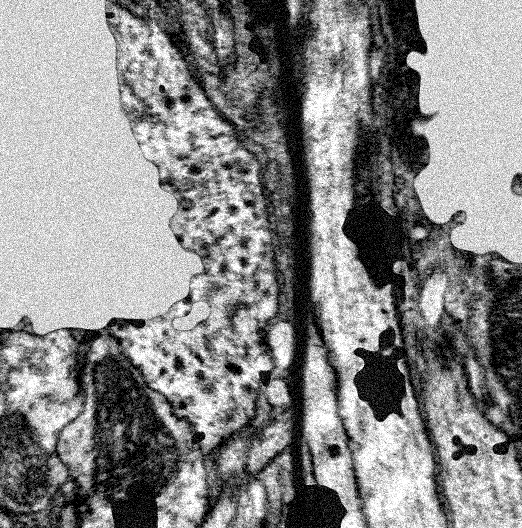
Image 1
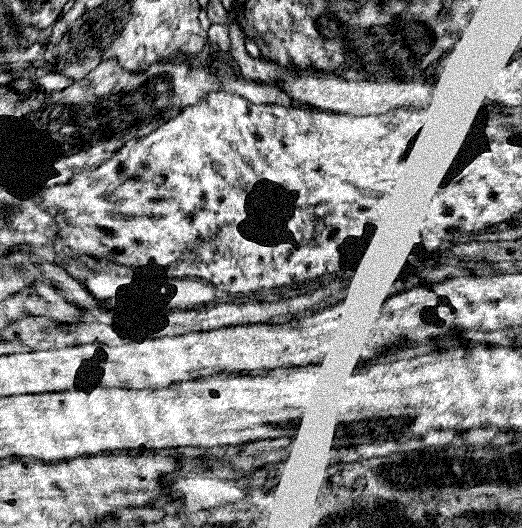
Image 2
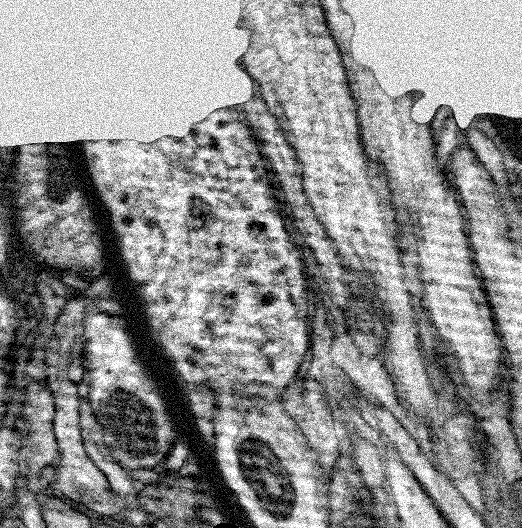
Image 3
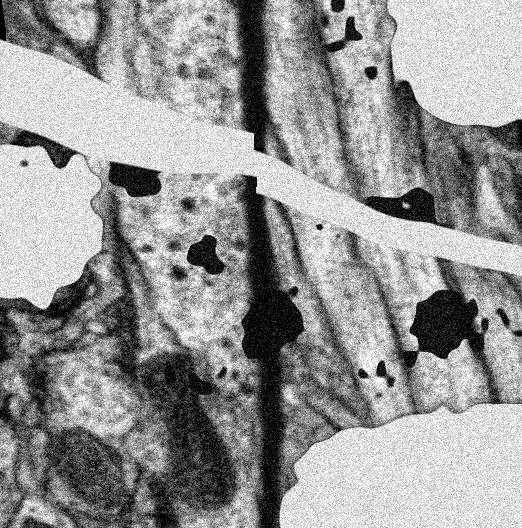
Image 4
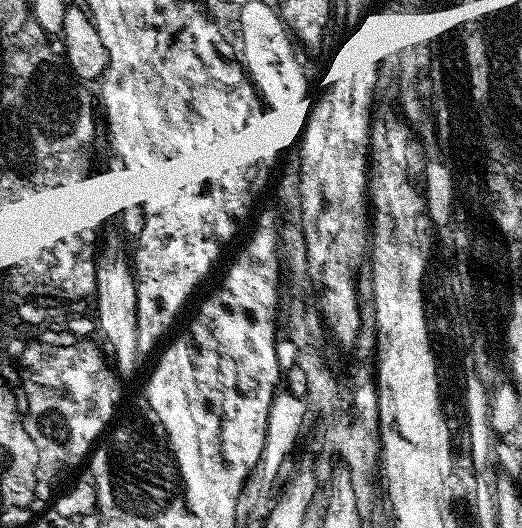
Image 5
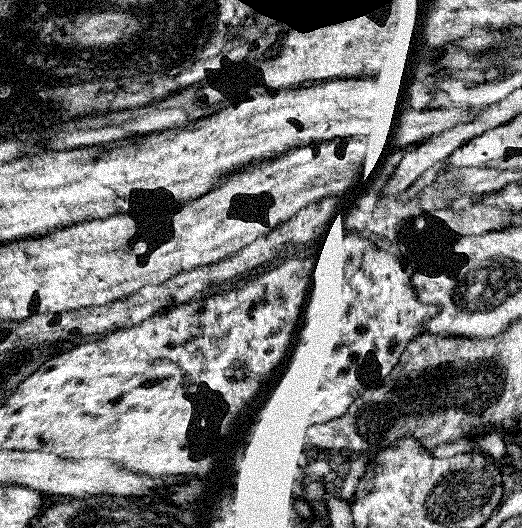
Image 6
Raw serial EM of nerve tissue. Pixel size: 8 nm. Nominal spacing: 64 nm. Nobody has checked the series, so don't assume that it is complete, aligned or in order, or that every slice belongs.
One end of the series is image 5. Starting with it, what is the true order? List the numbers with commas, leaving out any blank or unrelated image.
5, 1, 2, 4, 6, 3

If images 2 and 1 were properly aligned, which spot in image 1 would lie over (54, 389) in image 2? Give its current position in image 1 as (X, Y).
(355, 452)

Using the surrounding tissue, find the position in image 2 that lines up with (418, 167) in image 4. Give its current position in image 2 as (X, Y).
(278, 433)

